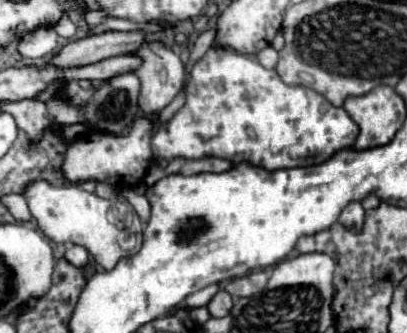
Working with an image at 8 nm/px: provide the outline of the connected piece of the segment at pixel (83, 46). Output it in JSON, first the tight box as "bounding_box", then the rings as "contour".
{"bounding_box":[52,31,144,67],"contour":[[[106,31],[100,35],[90,35],[78,41],[70,41],[58,55],[52,57],[56,67],[80,67],[90,65],[108,57],[134,53],[144,43],[144,31]]]}

